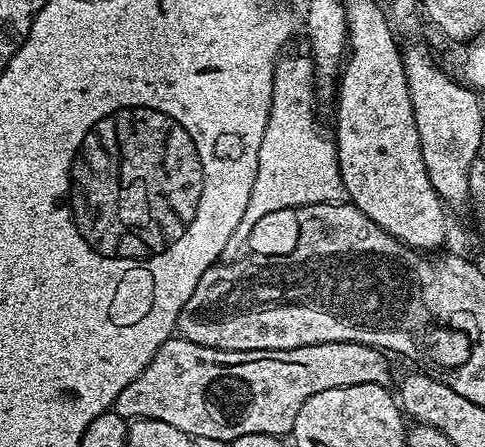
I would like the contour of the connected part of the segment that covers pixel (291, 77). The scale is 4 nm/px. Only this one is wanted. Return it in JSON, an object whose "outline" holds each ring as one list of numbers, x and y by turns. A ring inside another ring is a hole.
{"outline":[[281,58,274,73,274,89,272,90,272,108,266,121,266,133,262,137,262,149,258,149,258,177,254,177,254,189,250,189,250,205,246,205,246,213,242,213,242,221,238,221,238,229,234,229,234,237,226,241,222,259,224,263,233,263,245,254,244,246,252,235,252,230,263,224,266,213,278,213,291,207,309,207,319,203,338,203,345,198,344,182,340,166,336,160,336,145,320,132,316,124,316,107,312,102,316,99,316,64,311,58]]}

